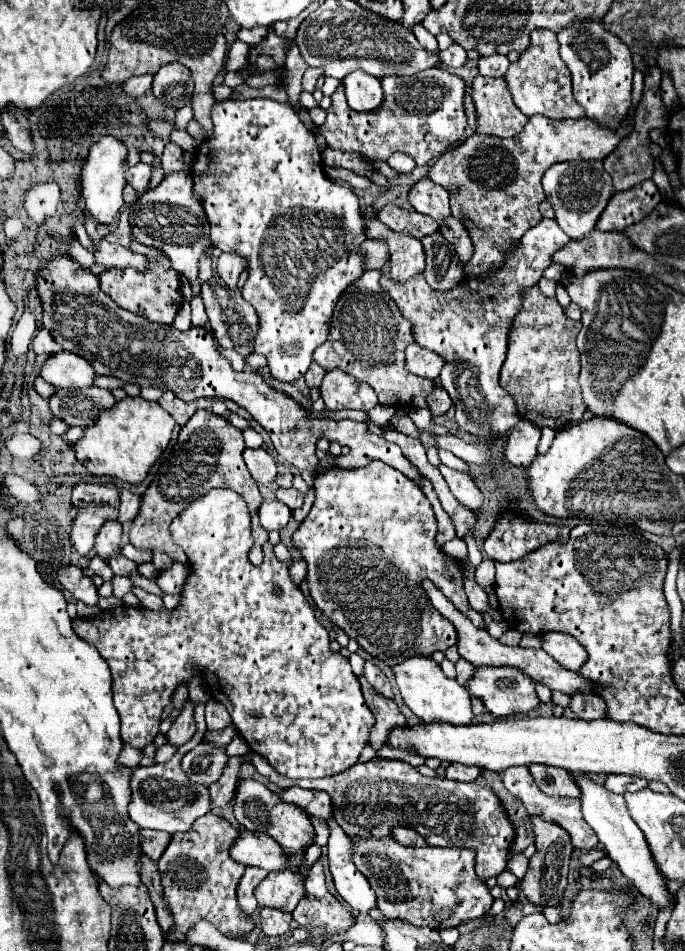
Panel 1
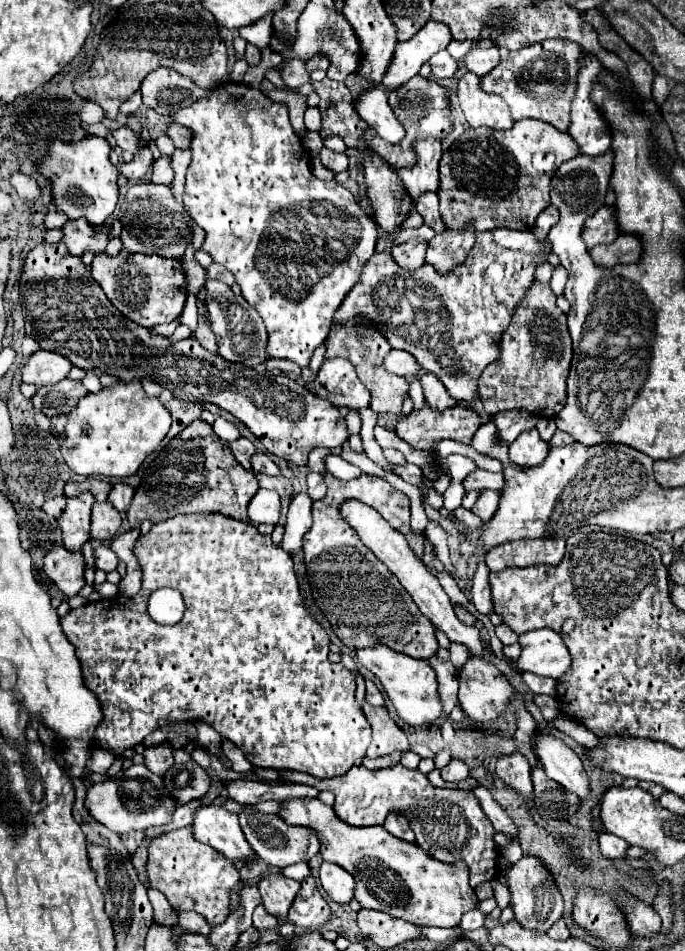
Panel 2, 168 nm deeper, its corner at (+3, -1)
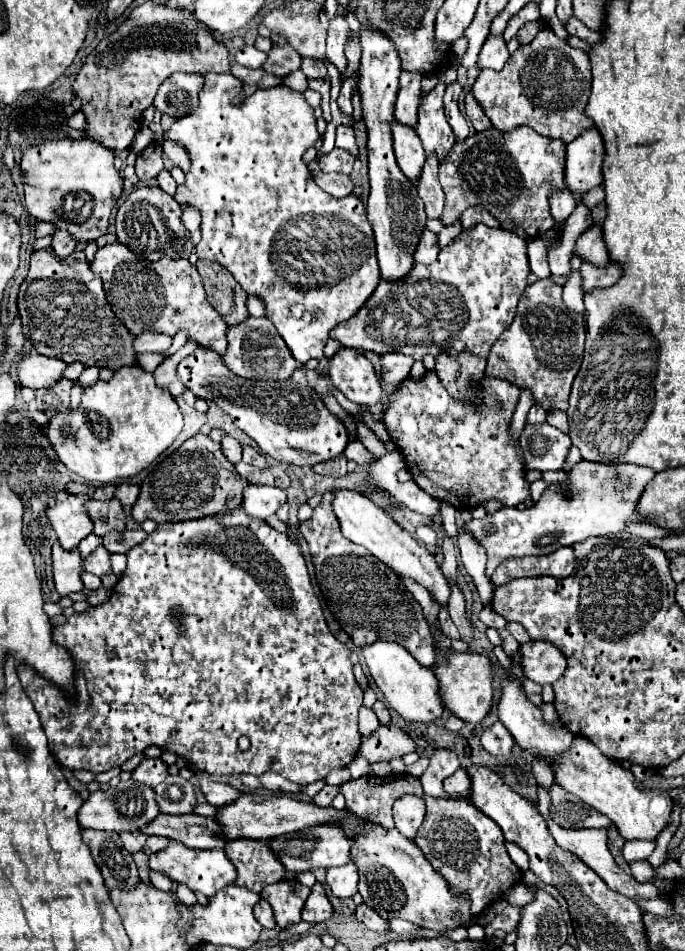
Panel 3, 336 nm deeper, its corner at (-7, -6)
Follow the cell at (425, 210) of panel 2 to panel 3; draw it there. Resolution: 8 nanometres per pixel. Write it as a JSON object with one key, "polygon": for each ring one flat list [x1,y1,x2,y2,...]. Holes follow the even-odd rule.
{"polygon":[[432,154,432,158,426,156,426,164,422,168,420,184,418,184,418,196,424,202,424,210,428,218,440,218,444,208,444,192,438,182,438,158]]}

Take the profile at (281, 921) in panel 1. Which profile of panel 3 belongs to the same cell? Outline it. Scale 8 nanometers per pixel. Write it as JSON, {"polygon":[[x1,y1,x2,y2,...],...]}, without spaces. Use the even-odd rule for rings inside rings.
{"polygon":[[260,900,256,906,254,906,254,916,256,920,264,926,264,928,274,928,276,922,274,922,274,916,272,916,272,908,268,906,268,902]]}

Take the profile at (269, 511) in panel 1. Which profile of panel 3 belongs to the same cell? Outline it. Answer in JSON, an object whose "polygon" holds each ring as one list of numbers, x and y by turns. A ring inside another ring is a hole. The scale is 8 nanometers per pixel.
{"polygon":[[248,484,246,490,244,490,242,508,244,508,246,514,250,514,250,516,266,520,266,518,268,518,270,514,274,514,284,502,286,502,284,490,272,488,272,486,254,486,254,484]]}

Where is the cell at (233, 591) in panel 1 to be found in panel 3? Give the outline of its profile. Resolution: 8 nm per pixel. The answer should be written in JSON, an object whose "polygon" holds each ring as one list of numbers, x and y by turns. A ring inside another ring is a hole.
{"polygon":[[236,508,236,510,230,510,228,514,212,514,208,518,198,518,198,520,188,520,188,522,160,524,152,534,148,534,144,542,128,550,126,558,128,558,126,572,114,584,108,602,100,606,90,606,82,614,72,614,66,620,66,624,54,626,52,640,58,646,66,648,74,660,74,692,76,692,74,700,66,702,66,692,58,688,56,684,52,684,50,680,46,680,44,676,40,676,30,666,26,664,16,666,22,688,28,694,28,698,34,702,34,708,40,716,42,728,48,736,50,750,54,752,54,756,60,760,62,766,66,766,68,770,82,768,82,770,100,774,110,768,122,766,128,758,146,750,148,746,158,746,162,750,170,750,176,756,188,760,194,768,210,776,236,776,236,778,240,774,260,776,268,770,274,770,276,774,288,778,290,782,304,786,316,780,324,780,324,776,330,770,344,768,354,760,360,748,358,710,362,706,362,690,354,680,350,650,342,642,338,642,328,630,320,602,310,584,310,576,308,576,302,550,296,542,288,538,288,534,276,532,264,520,250,518,248,514,244,514,242,508],[174,610,180,612,180,618,172,616],[82,678,86,682,90,704,84,704],[240,736,246,736,250,740,250,748,244,752,238,748]]}

